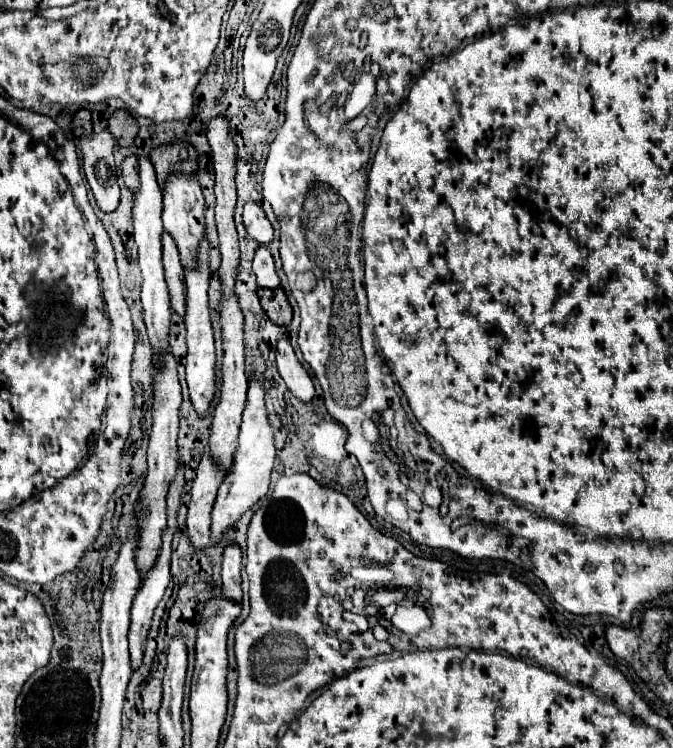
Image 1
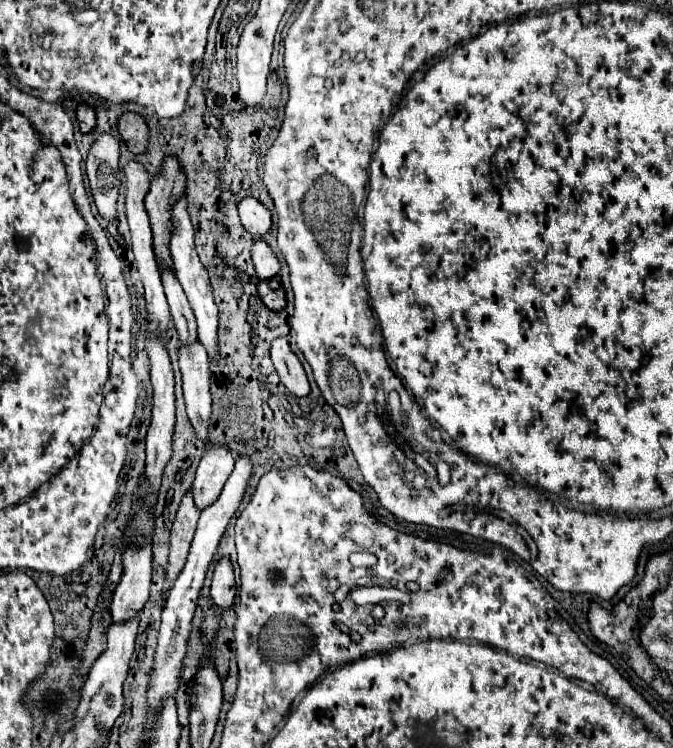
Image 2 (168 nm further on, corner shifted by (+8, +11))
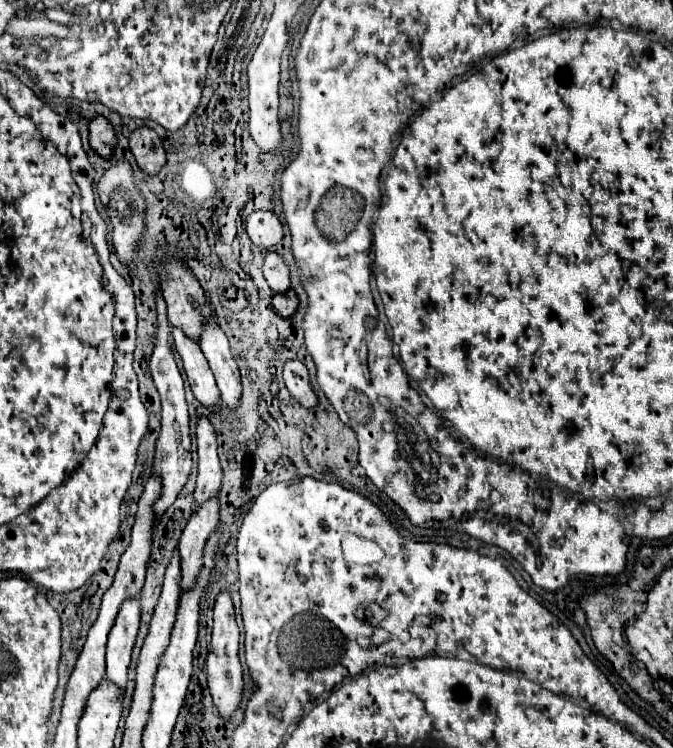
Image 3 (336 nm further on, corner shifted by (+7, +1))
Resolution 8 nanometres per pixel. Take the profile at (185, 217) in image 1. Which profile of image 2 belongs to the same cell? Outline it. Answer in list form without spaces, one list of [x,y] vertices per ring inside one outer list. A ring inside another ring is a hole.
[[[182,194],[176,204],[170,210],[172,214],[172,234],[170,234],[170,256],[174,262],[174,272],[178,276],[178,282],[182,284],[188,302],[194,310],[196,322],[198,322],[198,340],[204,344],[206,352],[210,358],[218,358],[218,344],[216,344],[216,330],[218,330],[218,308],[214,304],[214,296],[212,296],[212,288],[208,282],[208,274],[198,258],[198,252],[194,248],[194,228],[186,210],[186,196]]]

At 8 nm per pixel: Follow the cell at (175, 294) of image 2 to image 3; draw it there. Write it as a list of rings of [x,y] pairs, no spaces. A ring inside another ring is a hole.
[[[171,328],[173,340],[175,340],[175,350],[179,352],[181,360],[183,360],[183,368],[187,372],[187,380],[189,386],[195,394],[195,398],[201,402],[201,406],[209,408],[211,412],[219,412],[219,402],[221,402],[221,394],[217,388],[217,382],[213,378],[211,368],[207,366],[207,360],[199,348],[197,342],[193,342],[191,338],[187,338],[181,330]]]

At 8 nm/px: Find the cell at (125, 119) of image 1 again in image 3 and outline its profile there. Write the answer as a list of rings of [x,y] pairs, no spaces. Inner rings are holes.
[[[147,126],[137,128],[131,134],[129,146],[131,146],[131,152],[143,172],[155,174],[167,164],[167,156],[165,156],[165,150],[163,150],[159,136],[155,134],[155,130],[151,130]]]

